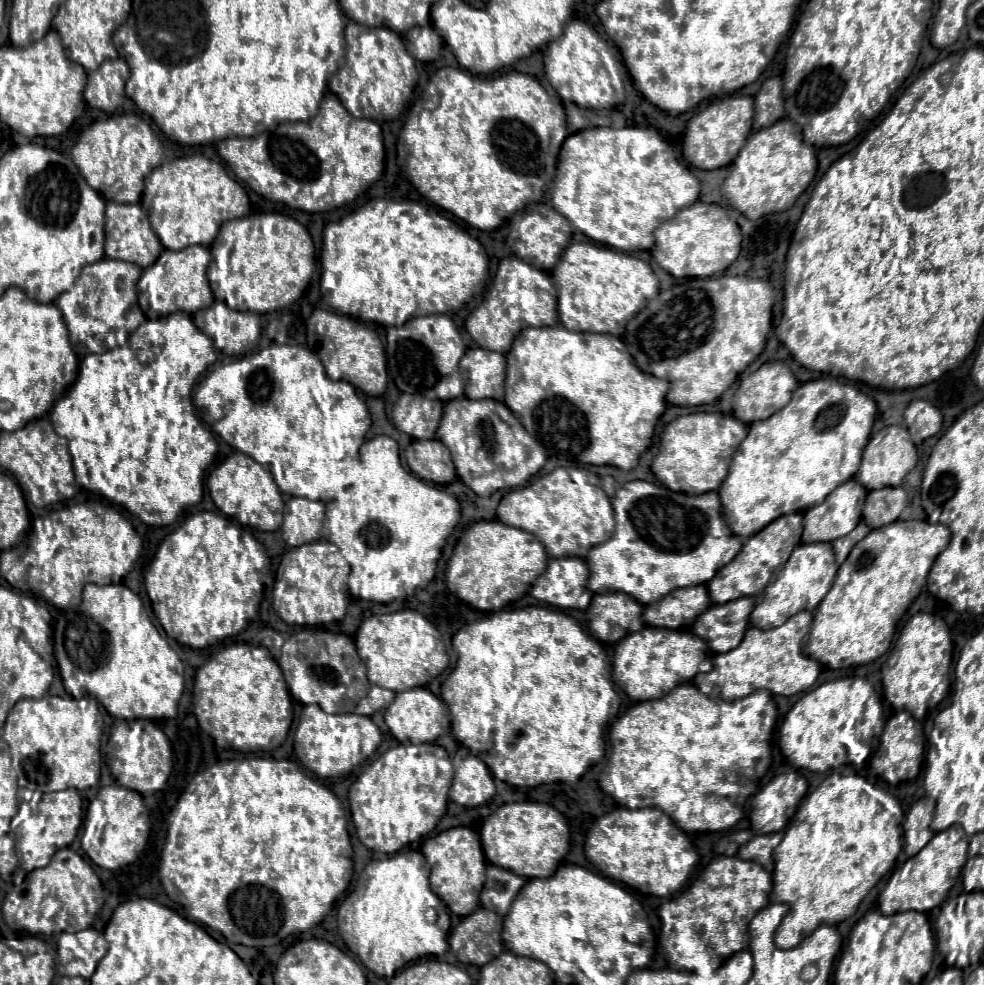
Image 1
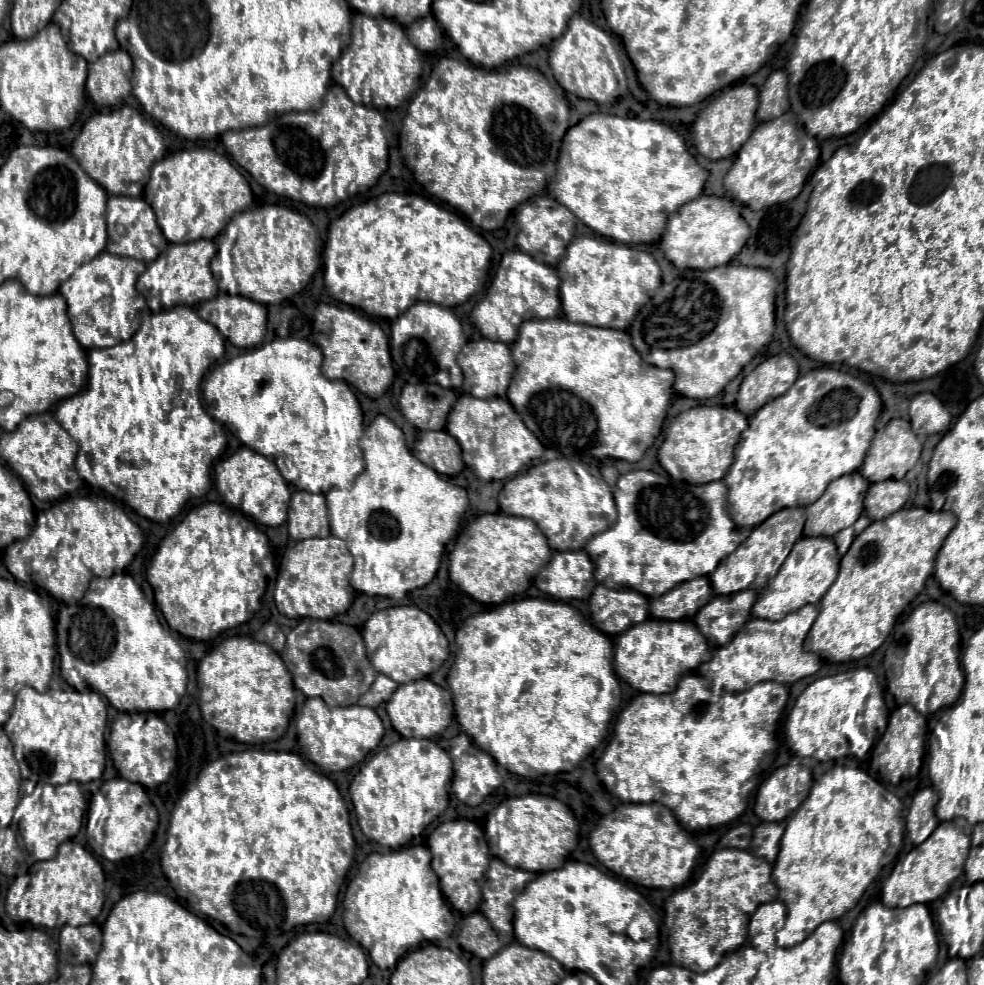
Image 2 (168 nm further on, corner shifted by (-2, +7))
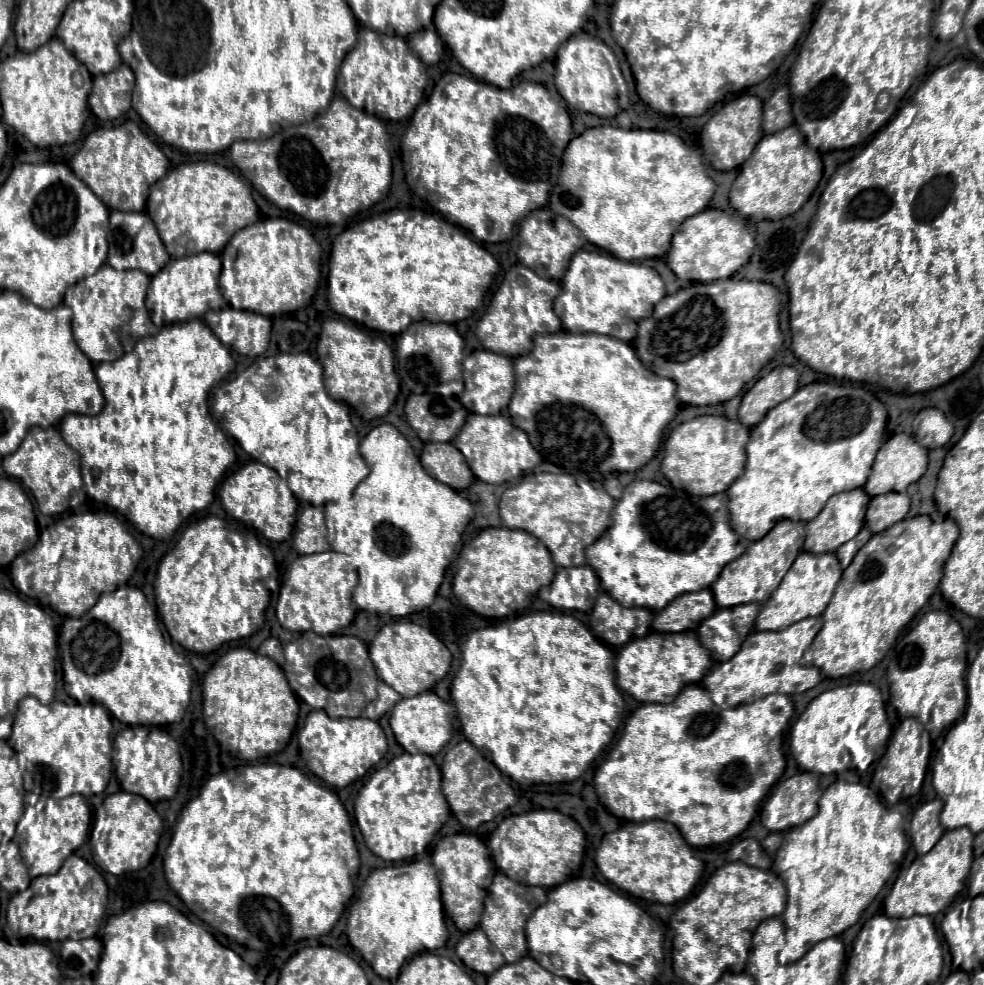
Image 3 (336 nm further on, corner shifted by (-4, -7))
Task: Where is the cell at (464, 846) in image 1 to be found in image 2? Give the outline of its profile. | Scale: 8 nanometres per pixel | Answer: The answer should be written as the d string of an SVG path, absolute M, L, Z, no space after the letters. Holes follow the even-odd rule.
M468 819L442 823L428 837L427 846L432 851L432 869L440 879L440 889L448 897L452 907L464 915L478 911L478 905L482 899L482 889L478 881L484 879L484 873L490 861L482 827Z

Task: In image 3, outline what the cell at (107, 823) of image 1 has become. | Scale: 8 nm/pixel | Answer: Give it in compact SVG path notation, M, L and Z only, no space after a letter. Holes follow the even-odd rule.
M118 791L114 795L108 795L103 805L95 811L92 827L90 843L96 866L112 875L120 875L148 865L148 853L154 855L158 847L162 819L144 797Z

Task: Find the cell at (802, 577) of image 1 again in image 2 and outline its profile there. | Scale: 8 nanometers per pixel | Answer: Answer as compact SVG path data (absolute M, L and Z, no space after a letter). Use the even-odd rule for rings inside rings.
M802 537L794 549L790 551L788 559L780 567L778 575L770 579L766 589L762 591L760 599L754 603L752 615L768 621L780 621L788 613L808 605L818 603L822 595L828 591L828 587L836 581L838 575L838 563L840 555L836 551L836 545L831 537Z

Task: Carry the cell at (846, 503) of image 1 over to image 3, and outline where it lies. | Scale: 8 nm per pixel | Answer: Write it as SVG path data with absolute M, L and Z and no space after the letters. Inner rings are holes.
M852 489L852 491L844 491L844 493L830 497L826 507L820 511L820 515L806 523L804 551L808 551L808 553L832 553L840 545L844 545L846 541L854 539L864 525L868 501L870 501L870 497L866 495L864 489Z

